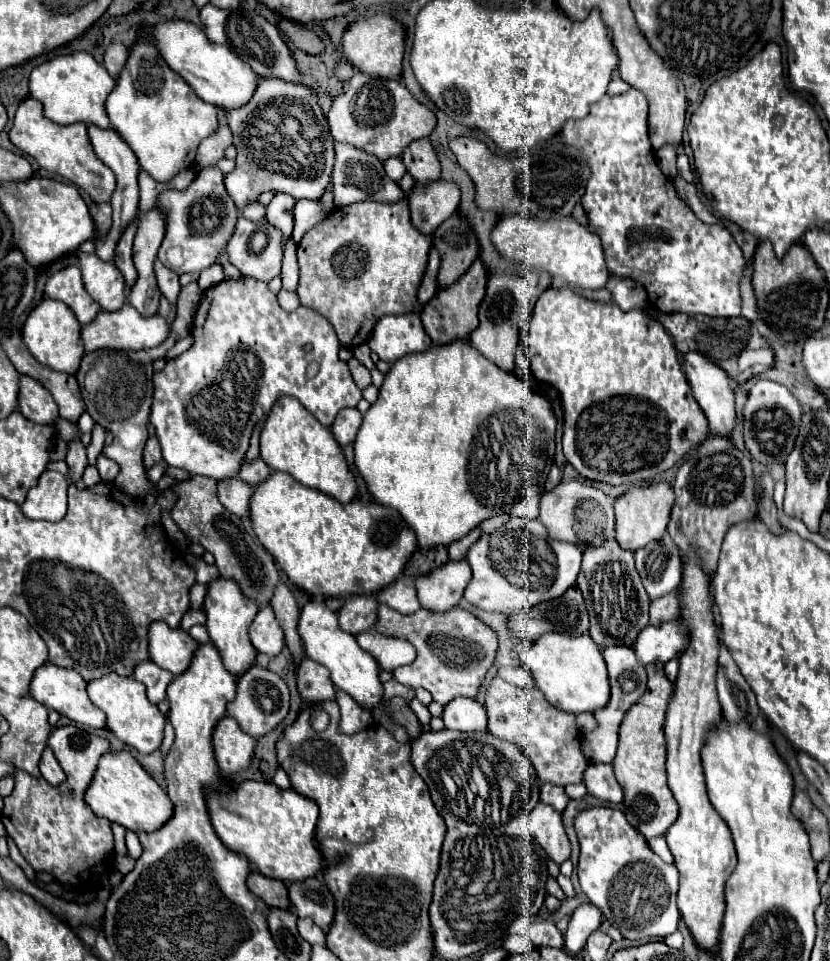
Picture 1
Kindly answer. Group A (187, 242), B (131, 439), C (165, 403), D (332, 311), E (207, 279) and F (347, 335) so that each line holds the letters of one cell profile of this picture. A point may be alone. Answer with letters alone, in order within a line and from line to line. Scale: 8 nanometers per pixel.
A
B
C
D F
E

